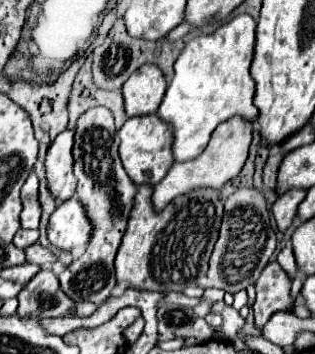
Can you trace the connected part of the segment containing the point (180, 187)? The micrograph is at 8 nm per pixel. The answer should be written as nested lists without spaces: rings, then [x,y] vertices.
[[[235,115],[233,119],[221,123],[215,129],[207,149],[197,159],[191,159],[191,161],[185,161],[185,163],[175,163],[169,169],[169,173],[153,187],[153,205],[155,205],[155,209],[161,211],[175,197],[179,197],[179,195],[183,195],[183,193],[187,193],[187,191],[191,191],[195,187],[221,189],[229,179],[237,177],[239,171],[245,165],[245,159],[247,159],[251,133],[253,133],[253,123],[245,123],[245,119],[241,119],[239,115]]]

